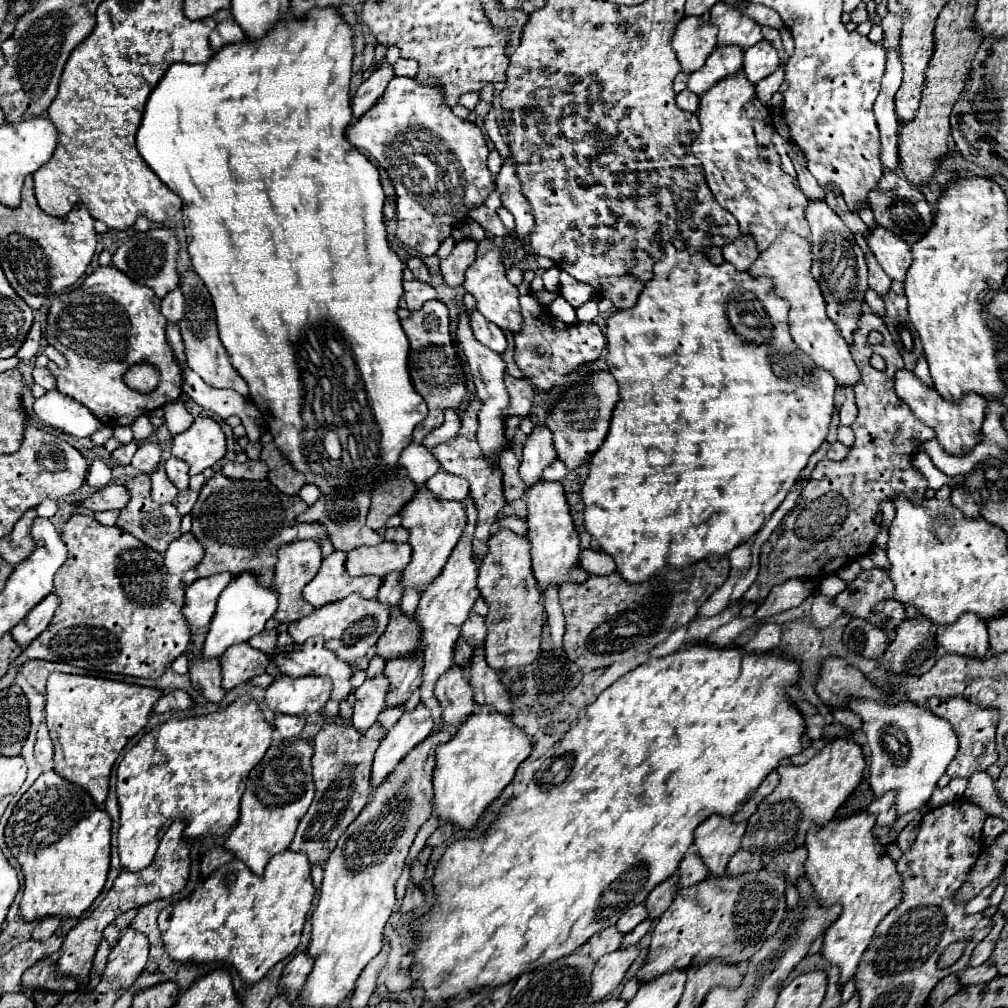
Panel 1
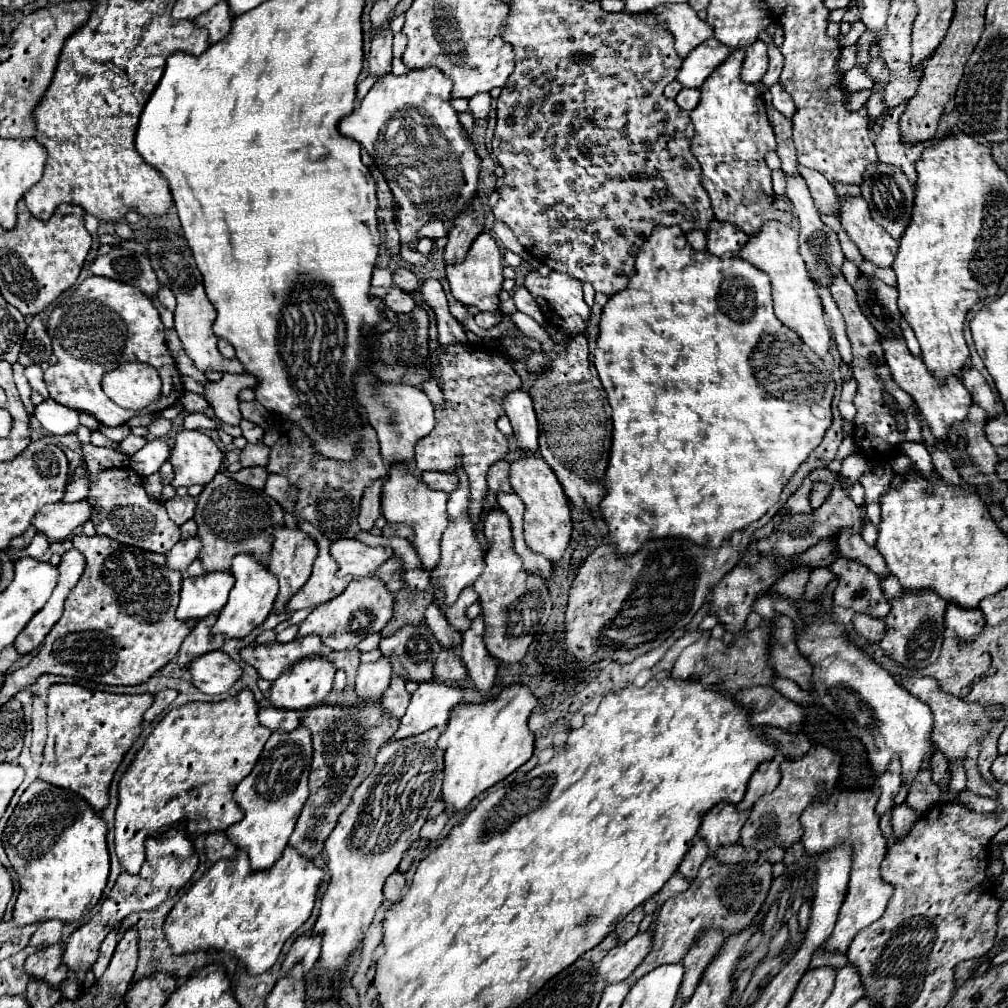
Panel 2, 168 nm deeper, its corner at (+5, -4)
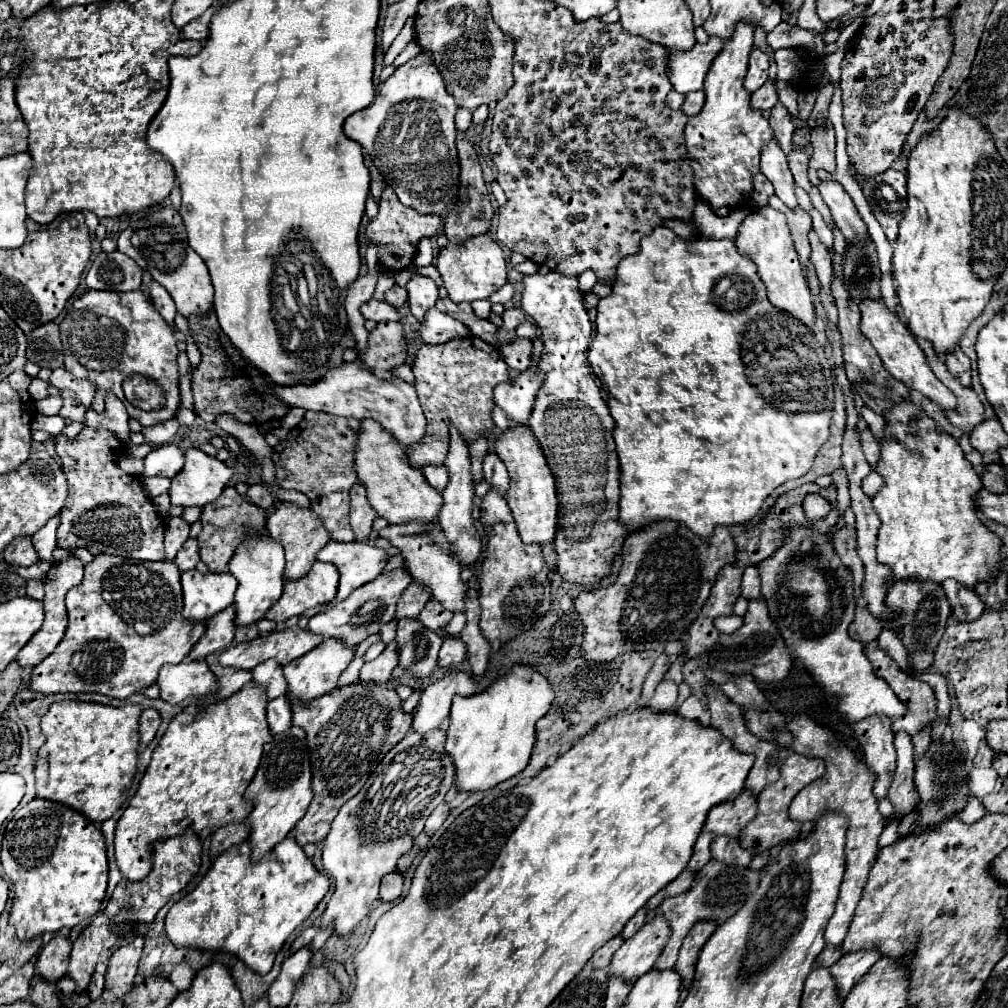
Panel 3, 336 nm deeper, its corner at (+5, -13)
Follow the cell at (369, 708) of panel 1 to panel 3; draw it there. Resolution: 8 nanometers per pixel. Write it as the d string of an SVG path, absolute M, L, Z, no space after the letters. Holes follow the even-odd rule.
M393 642L381 652L373 662L365 662L361 668L361 682L387 682L391 678L393 668L397 666L397 646Z

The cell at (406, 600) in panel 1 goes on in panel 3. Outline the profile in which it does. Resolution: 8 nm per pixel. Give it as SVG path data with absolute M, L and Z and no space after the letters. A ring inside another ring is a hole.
M307 412L303 420L273 448L273 464L277 480L287 490L299 490L311 498L311 506L335 542L355 542L349 526L349 490L357 484L355 448L361 420L341 418L325 412ZM341 494L341 502L331 506L329 496Z

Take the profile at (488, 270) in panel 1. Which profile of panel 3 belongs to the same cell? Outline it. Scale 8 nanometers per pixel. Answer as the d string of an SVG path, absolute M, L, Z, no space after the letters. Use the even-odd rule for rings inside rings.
M481 234L477 238L461 242L461 244L447 244L439 252L437 270L441 272L447 294L455 304L473 302L473 300L487 300L493 292L497 292L507 282L505 280L507 266L505 266L503 250L489 234Z

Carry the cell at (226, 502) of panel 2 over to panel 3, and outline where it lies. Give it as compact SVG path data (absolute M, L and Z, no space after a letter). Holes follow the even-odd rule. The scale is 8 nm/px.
M225 488L215 502L203 506L201 524L203 528L197 538L201 548L201 560L207 564L209 572L227 572L227 564L233 558L239 544L243 544L249 536L263 536L267 532L267 514L261 506L249 502L235 488Z

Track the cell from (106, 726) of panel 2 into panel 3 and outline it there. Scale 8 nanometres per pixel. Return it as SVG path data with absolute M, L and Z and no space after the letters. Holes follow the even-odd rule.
M77 700L51 704L41 720L41 730L47 740L35 760L37 798L67 804L91 822L111 818L123 804L121 796L129 790L135 776L139 714L141 706L137 704L121 708Z

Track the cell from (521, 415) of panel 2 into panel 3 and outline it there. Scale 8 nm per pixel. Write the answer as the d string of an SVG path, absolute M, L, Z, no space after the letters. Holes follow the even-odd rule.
M531 368L515 376L513 382L497 386L495 404L507 414L511 426L527 426L539 388L541 388L541 372Z

